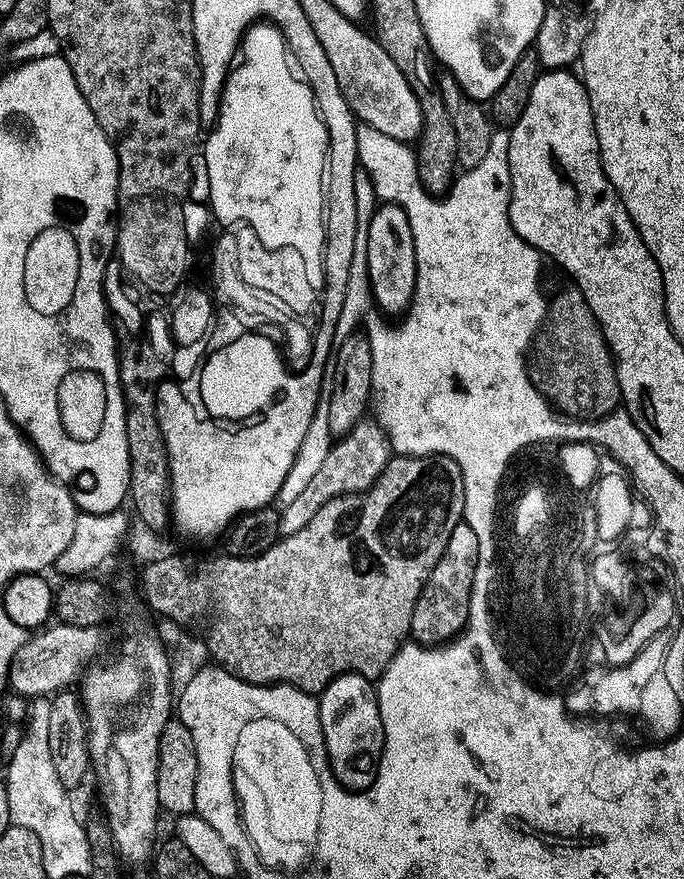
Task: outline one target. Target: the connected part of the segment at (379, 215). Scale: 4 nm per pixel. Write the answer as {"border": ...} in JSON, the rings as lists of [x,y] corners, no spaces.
{"border":[[[381,205],[371,220],[368,240],[368,272],[375,305],[392,316],[401,317],[412,307],[417,286],[414,232],[398,206]]]}

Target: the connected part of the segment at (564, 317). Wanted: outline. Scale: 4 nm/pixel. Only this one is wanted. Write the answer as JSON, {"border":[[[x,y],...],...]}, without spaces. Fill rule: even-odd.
{"border":[[[580,294],[557,303],[542,345],[542,375],[545,386],[563,404],[581,414],[604,414],[621,399],[616,359],[601,322]]]}

